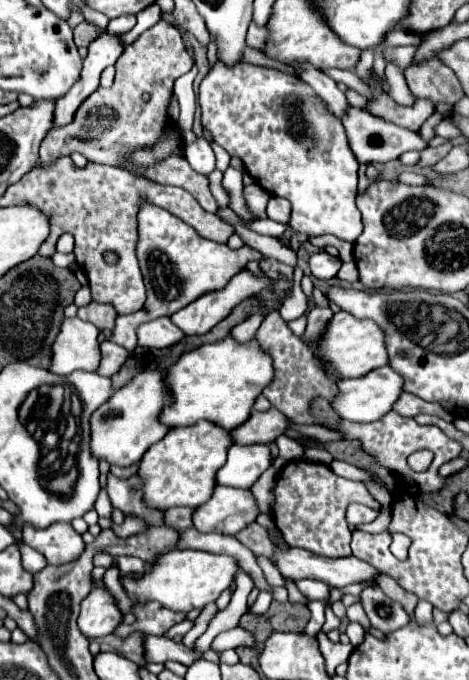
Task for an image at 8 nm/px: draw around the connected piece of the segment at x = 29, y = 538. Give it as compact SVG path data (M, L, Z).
M57 522L57 524L51 524L49 528L45 530L35 530L31 526L25 526L23 528L23 542L35 550L39 550L45 558L47 558L47 564L51 566L61 566L65 562L75 562L77 558L81 558L83 550L85 550L85 542L81 538L81 534L77 534L69 524L65 522Z

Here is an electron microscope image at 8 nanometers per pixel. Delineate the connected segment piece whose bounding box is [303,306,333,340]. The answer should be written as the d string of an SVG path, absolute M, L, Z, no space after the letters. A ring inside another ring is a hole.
M315 306L315 308L307 314L307 330L305 330L303 338L305 338L305 340L315 340L315 338L323 332L323 328L325 328L325 324L329 322L331 316L333 316L331 308L317 308L317 306Z

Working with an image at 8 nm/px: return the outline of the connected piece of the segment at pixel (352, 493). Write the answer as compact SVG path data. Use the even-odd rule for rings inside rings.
M307 458L291 460L277 472L277 484L273 494L275 504L271 510L271 518L281 530L285 542L289 546L305 548L329 558L343 558L351 554L351 532L345 522L345 510L349 504L357 502L375 510L381 508L381 504L369 494L363 482L341 478L333 474L327 464L313 462Z

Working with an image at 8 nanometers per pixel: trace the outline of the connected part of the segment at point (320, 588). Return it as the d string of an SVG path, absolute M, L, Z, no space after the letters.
M299 580L297 588L307 600L325 600L329 596L329 586L319 580Z

